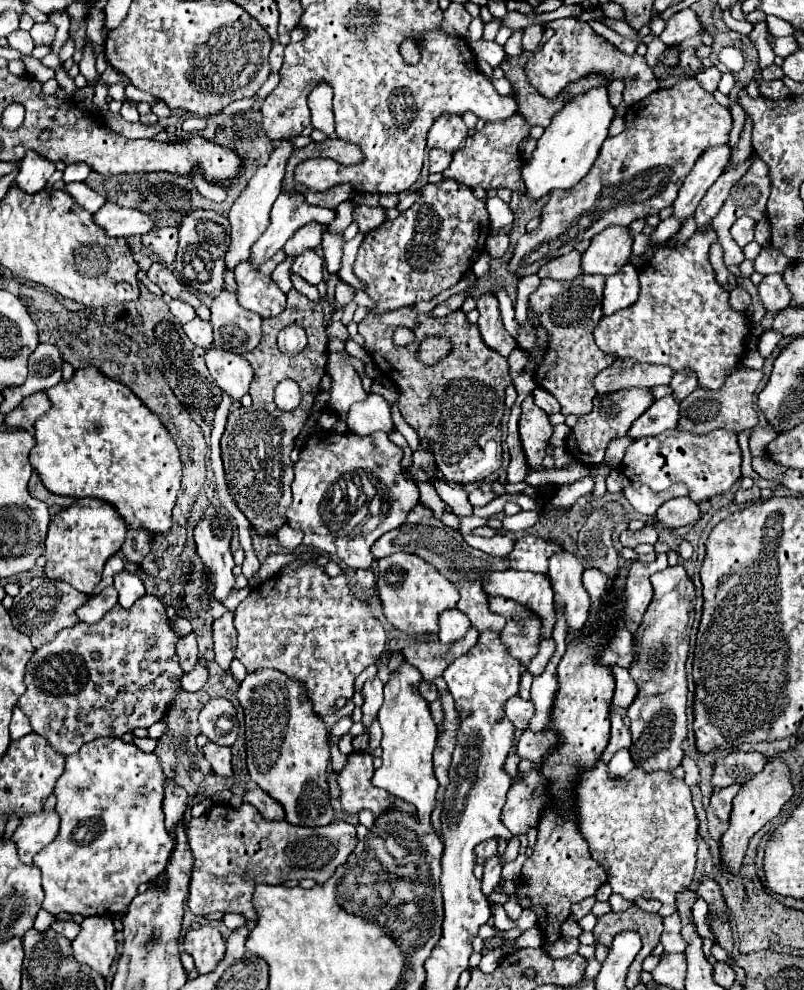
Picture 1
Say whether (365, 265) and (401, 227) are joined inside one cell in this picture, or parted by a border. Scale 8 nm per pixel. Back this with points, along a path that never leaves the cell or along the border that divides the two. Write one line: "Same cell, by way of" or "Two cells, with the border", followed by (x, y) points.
Same cell, by way of (387, 255), (400, 252)

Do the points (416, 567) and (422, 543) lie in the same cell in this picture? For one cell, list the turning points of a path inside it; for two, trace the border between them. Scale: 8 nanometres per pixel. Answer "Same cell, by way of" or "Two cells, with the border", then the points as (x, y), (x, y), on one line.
Two cells, with the border (378, 561), (398, 552), (409, 552), (434, 566), (452, 584)

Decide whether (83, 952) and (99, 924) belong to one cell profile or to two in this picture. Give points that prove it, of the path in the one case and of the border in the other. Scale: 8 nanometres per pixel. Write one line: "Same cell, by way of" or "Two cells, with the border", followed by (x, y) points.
Same cell, by way of (89, 956)

